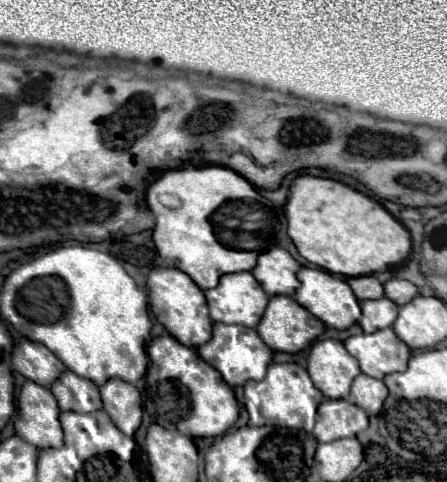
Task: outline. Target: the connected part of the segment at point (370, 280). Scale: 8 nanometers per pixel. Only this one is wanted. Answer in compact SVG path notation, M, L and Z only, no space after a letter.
M350 277L348 285L352 287L354 295L364 301L364 299L380 299L384 297L384 287L376 277Z

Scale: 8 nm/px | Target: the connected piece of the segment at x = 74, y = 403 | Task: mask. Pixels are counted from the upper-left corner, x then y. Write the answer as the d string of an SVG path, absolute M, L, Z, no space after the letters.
M72 371L62 373L62 377L58 381L54 381L54 385L50 389L58 401L60 411L92 413L92 411L102 409L98 387L92 381L78 377Z

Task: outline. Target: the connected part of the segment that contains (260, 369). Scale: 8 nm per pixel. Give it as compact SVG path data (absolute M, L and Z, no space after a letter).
M214 323L212 339L206 345L200 345L196 351L208 365L220 371L220 375L230 387L244 385L246 381L262 381L262 377L266 375L266 367L272 361L272 349L264 345L256 329L246 329L244 325Z

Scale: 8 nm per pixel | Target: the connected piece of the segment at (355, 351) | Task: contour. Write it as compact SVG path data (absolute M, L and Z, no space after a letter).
M392 327L370 335L362 333L348 337L344 345L346 351L360 363L360 369L374 379L384 379L384 375L404 371L412 355L408 345L396 337Z

